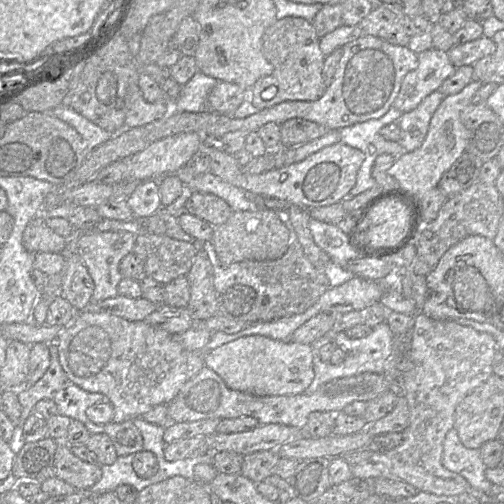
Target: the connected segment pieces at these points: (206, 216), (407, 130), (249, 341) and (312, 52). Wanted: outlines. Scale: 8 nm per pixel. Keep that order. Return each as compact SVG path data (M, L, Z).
M195 191L186 201L184 211L203 219L214 227L224 224L232 215L232 208L222 198Z
M436 90L425 97L415 109L402 113L398 120L401 128L401 137L398 143L406 151L413 151L421 146L431 118L443 99L444 95Z
M251 335L207 350L203 360L230 389L257 396L282 396L302 393L312 383L313 355L314 348L310 344Z
M285 17L268 27L262 36L262 52L274 70L258 79L249 90L251 103L262 110L288 100L319 99L326 90L323 79L325 56L320 50L319 40L313 23L304 18Z

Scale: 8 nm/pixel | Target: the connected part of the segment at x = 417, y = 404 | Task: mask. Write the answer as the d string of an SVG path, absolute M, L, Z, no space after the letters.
M417 312L414 317L410 343L412 368L401 376L401 394L405 396L409 405L409 424L403 431L403 441L389 451L375 452L364 448L348 452L342 457L347 462L353 477L367 481L378 478L395 479L406 482L421 492L455 497L473 490L465 478L443 466L442 455L445 436L454 428L457 405L493 374L493 360L498 350L491 335L479 332L472 327L452 321L434 320L422 312Z

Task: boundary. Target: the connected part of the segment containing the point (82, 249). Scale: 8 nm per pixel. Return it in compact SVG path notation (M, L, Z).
M93 230L75 234L75 251L81 256L93 282L92 301L98 302L118 296L118 285L123 279L119 270L120 261L133 252L136 235L127 231Z

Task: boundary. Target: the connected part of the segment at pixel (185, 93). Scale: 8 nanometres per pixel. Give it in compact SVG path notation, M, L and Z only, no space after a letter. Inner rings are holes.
M198 71L181 88L179 97L171 102L170 112L213 112L209 108L208 96L218 80Z

